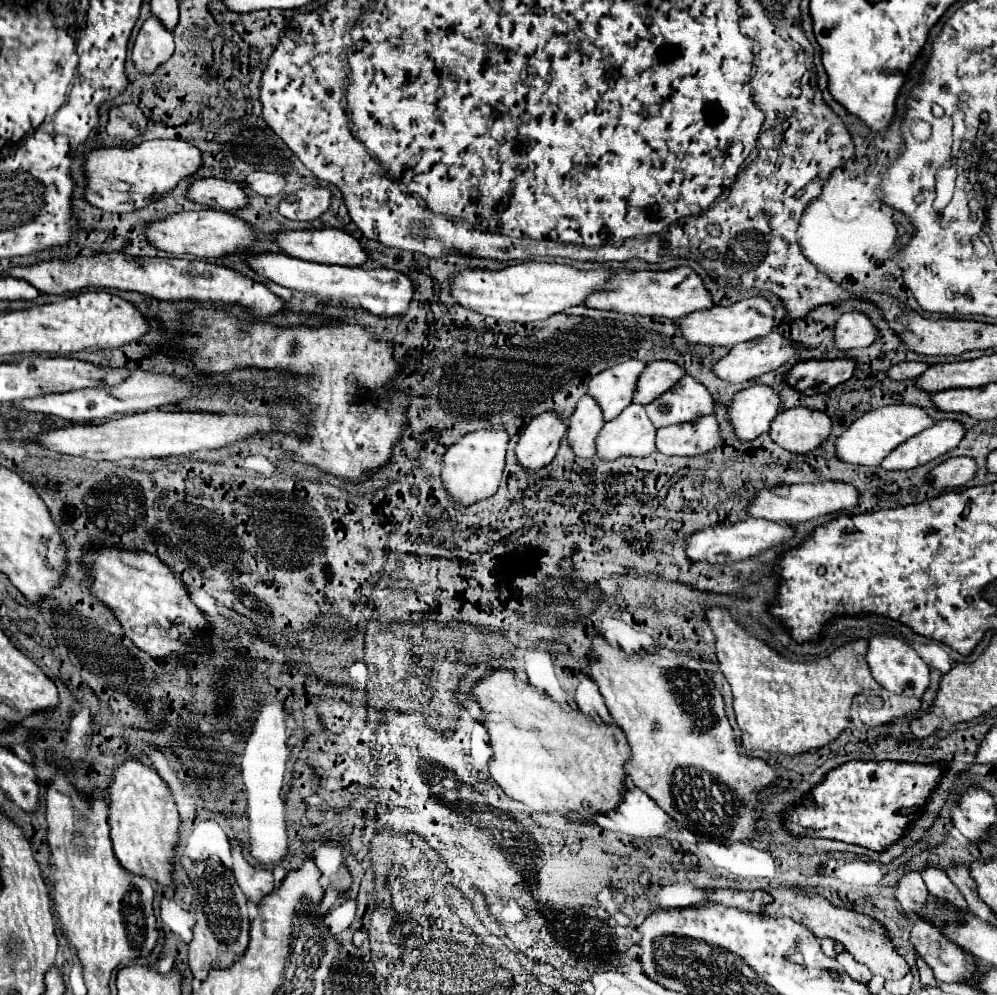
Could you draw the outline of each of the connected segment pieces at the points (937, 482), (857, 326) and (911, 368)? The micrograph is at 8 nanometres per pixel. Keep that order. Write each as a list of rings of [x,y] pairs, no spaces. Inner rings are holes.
[[[952,457],[932,469],[932,485],[938,489],[964,487],[976,475],[976,461],[972,457]]]
[[[850,311],[844,313],[834,329],[836,347],[838,349],[856,349],[856,347],[868,347],[878,337],[878,329],[874,327],[872,319],[866,313]]]
[[[912,361],[912,363],[898,363],[898,365],[894,365],[894,367],[888,371],[888,375],[890,375],[892,379],[916,379],[916,377],[920,377],[928,367],[930,367],[930,365],[926,365],[926,363],[916,363],[916,361]]]

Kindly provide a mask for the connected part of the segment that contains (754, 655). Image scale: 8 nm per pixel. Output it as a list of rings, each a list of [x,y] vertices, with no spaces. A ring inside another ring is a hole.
[[[708,607],[706,609],[706,623],[710,625],[716,641],[716,655],[720,661],[720,671],[726,675],[732,695],[734,695],[734,713],[738,727],[742,731],[742,747],[744,749],[764,749],[770,753],[804,753],[818,749],[832,739],[836,739],[848,725],[848,709],[852,703],[852,697],[866,689],[880,689],[880,685],[870,677],[868,663],[864,659],[866,655],[866,639],[850,641],[842,647],[838,647],[828,657],[818,659],[800,659],[792,661],[782,657],[778,651],[774,651],[768,643],[756,639],[750,635],[742,625],[738,625],[732,619],[730,609],[726,607]]]

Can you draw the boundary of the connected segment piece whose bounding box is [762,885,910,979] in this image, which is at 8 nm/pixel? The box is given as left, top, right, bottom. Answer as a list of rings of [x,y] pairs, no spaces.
[[[774,887],[768,889],[768,895],[772,897],[772,901],[768,905],[764,905],[762,913],[770,915],[770,917],[790,917],[794,921],[804,923],[806,927],[812,929],[812,933],[818,939],[836,939],[840,941],[848,953],[852,953],[852,957],[858,963],[864,963],[872,975],[882,975],[884,979],[902,979],[908,973],[908,963],[896,953],[892,941],[886,939],[886,929],[874,921],[868,915],[860,915],[856,911],[844,909],[844,907],[836,907],[832,905],[824,895],[820,893],[810,893],[804,889],[790,889],[790,887]]]

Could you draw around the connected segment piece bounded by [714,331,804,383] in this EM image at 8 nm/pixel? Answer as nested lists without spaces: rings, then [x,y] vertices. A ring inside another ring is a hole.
[[[770,331],[766,337],[758,337],[758,339],[744,341],[744,343],[740,343],[740,345],[734,345],[734,347],[730,349],[730,353],[714,365],[714,373],[716,373],[720,379],[728,381],[728,383],[746,383],[746,381],[750,381],[750,379],[756,379],[756,377],[760,377],[760,375],[764,375],[764,373],[770,373],[770,371],[782,367],[782,365],[788,363],[790,359],[798,357],[802,349],[804,349],[802,343],[796,343],[796,341],[780,335],[778,331]]]

